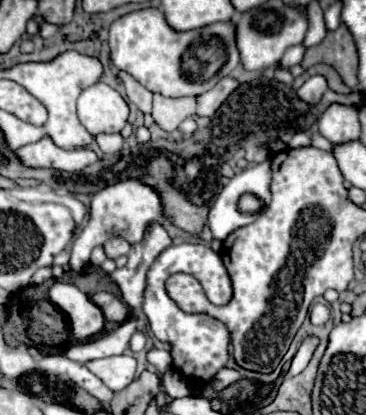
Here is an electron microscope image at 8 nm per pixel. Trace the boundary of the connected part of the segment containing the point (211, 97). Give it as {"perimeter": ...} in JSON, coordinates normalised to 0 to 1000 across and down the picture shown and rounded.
{"perimeter":[[[612,186],[612,190],[601,190],[601,200],[590,200],[590,210],[585,214],[574,214],[574,219],[563,219],[557,229],[546,229],[541,234],[541,277],[563,277],[563,282],[579,282],[590,267],[596,267],[596,258],[617,243],[617,234],[639,219],[639,214],[650,214],[650,195],[639,190],[639,186]]]}

